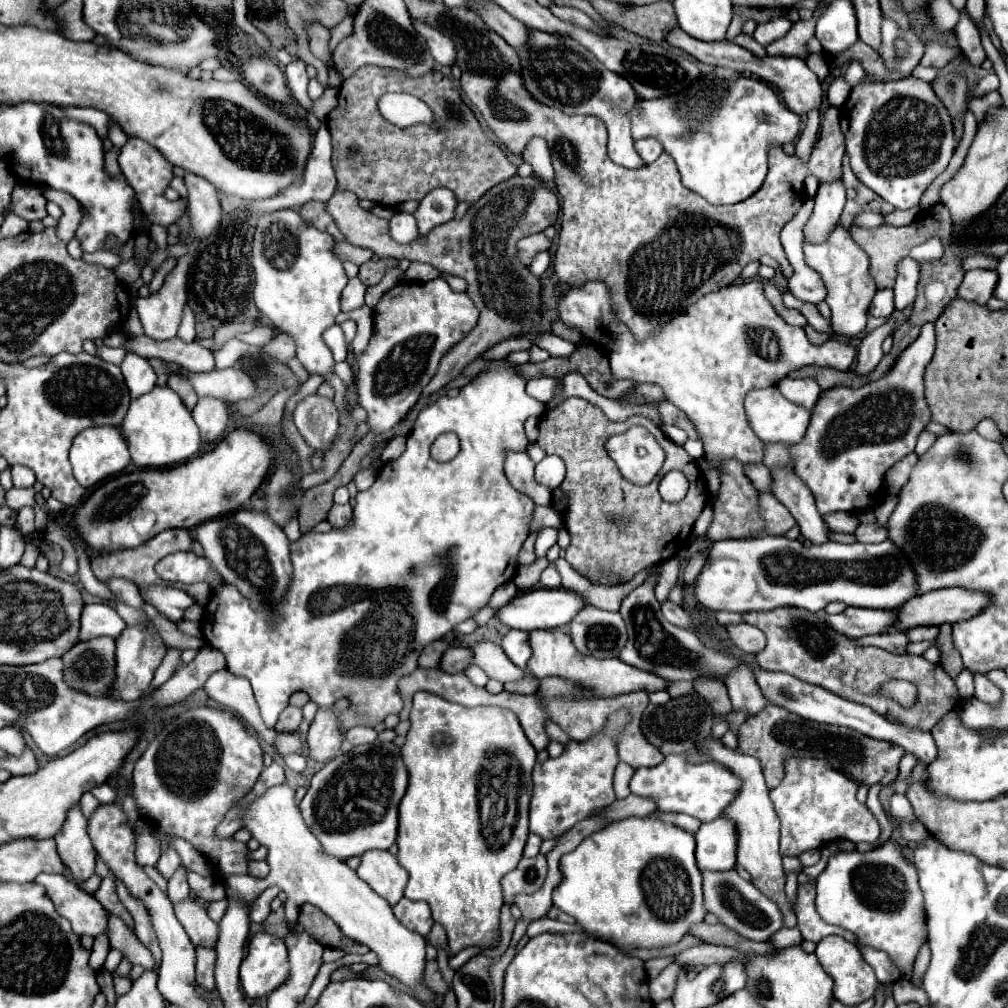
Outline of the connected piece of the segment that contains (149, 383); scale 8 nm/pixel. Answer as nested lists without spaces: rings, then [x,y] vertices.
[[[126,353],[120,369],[122,369],[126,385],[128,385],[130,393],[132,393],[132,399],[152,391],[152,387],[156,385],[156,373],[150,367],[148,359],[142,359],[136,353]]]

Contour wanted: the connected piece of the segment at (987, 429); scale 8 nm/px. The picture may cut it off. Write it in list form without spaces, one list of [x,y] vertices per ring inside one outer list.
[[[984,419],[984,421],[980,421],[978,427],[976,427],[976,431],[978,431],[980,435],[984,435],[986,439],[992,439],[992,441],[998,441],[998,443],[1004,441],[1004,435],[1000,433],[1000,429],[996,427],[996,423],[994,423],[992,419]]]

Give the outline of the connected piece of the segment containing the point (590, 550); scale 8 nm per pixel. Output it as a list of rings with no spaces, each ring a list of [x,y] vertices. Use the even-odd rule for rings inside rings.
[[[570,397],[566,401],[562,401],[558,407],[546,411],[540,417],[538,423],[538,445],[546,451],[546,455],[558,455],[564,463],[566,463],[566,477],[560,485],[560,491],[566,495],[566,509],[562,513],[564,519],[564,527],[570,533],[570,547],[566,549],[566,561],[580,573],[584,575],[596,575],[596,573],[616,573],[624,579],[632,579],[638,571],[668,561],[672,557],[676,557],[688,543],[692,527],[698,519],[698,515],[702,513],[702,509],[708,503],[708,493],[706,493],[706,485],[704,485],[704,477],[696,465],[696,461],[684,451],[684,447],[672,443],[662,431],[660,427],[656,427],[652,421],[642,419],[638,415],[632,415],[626,423],[614,423],[610,421],[602,409],[598,409],[596,405],[590,405],[586,399],[580,397]],[[642,423],[642,427],[652,429],[652,435],[658,439],[658,443],[662,443],[662,449],[666,451],[666,461],[664,467],[660,471],[660,475],[648,483],[648,485],[634,485],[628,479],[622,477],[622,473],[618,471],[616,463],[612,463],[612,459],[608,457],[608,453],[604,451],[604,443],[618,433],[628,431],[632,425]],[[668,471],[682,471],[690,483],[688,495],[680,501],[680,503],[666,503],[660,495],[658,495],[658,483],[660,479],[668,473]],[[608,515],[628,515],[628,523],[624,527],[620,527],[620,523],[612,523],[612,519],[608,519]]]

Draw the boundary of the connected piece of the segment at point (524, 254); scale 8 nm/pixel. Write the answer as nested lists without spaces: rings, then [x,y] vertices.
[[[543,232],[528,235],[528,237],[520,239],[520,243],[518,243],[518,259],[520,259],[520,263],[524,267],[528,267],[532,257],[538,252],[548,250],[551,243],[551,240]]]

